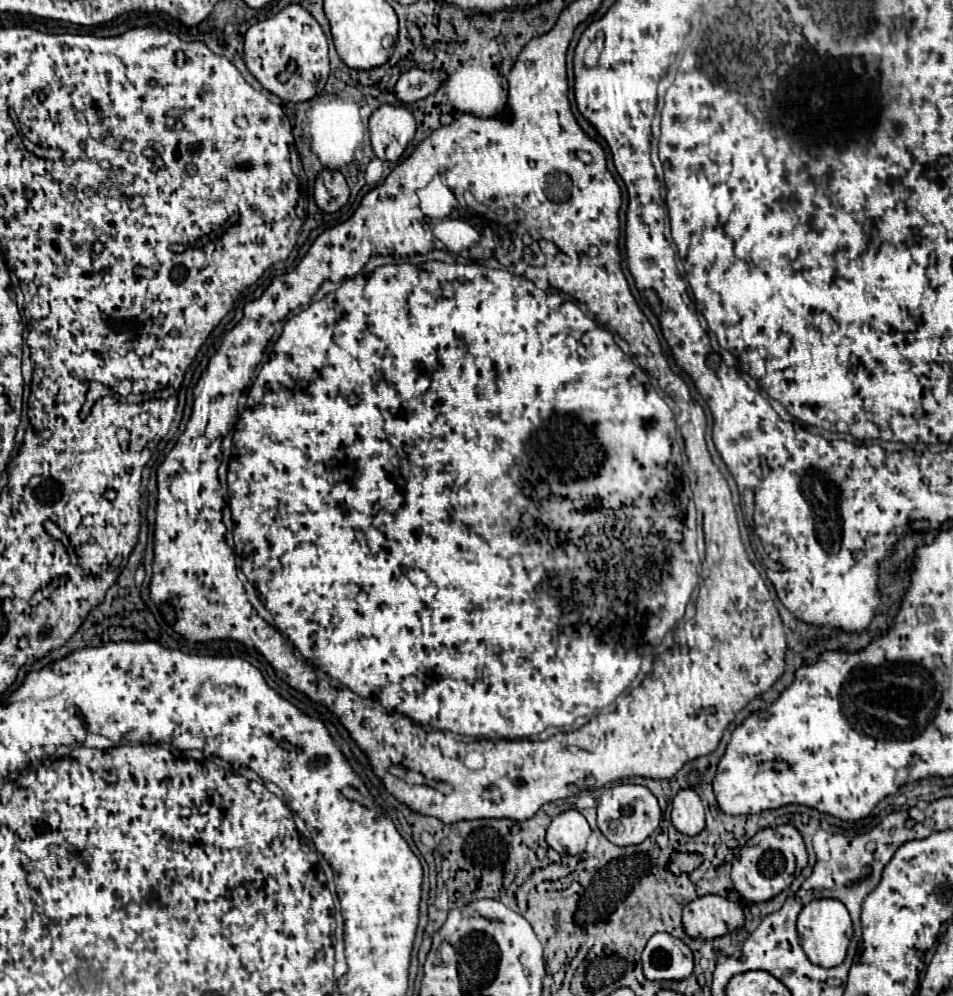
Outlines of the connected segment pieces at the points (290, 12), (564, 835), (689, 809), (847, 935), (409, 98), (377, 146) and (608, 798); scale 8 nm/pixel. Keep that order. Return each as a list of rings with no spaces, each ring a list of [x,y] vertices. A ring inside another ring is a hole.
[[[289,4],[279,14],[253,24],[245,38],[245,58],[249,72],[261,86],[277,94],[283,102],[311,100],[323,90],[329,74],[327,38],[319,22],[299,4]]]
[[[567,810],[555,816],[547,828],[547,844],[553,850],[567,852],[571,856],[581,854],[591,836],[591,828],[585,816],[577,810]]]
[[[693,788],[679,790],[671,806],[671,822],[681,834],[695,836],[705,828],[705,806]]]
[[[819,898],[803,906],[799,918],[797,918],[797,932],[799,932],[799,942],[807,958],[823,968],[833,968],[839,966],[847,954],[849,940],[853,936],[853,926],[847,908],[835,900],[835,898]]]
[[[412,68],[400,75],[395,84],[395,96],[403,104],[413,104],[438,90],[446,77],[443,70],[424,71]]]
[[[381,106],[369,118],[369,136],[379,160],[397,162],[415,136],[413,114],[403,106]]]
[[[619,784],[601,794],[597,806],[597,826],[603,832],[603,836],[617,846],[641,844],[649,834],[657,830],[659,822],[661,822],[661,808],[657,804],[657,798],[645,786]]]

